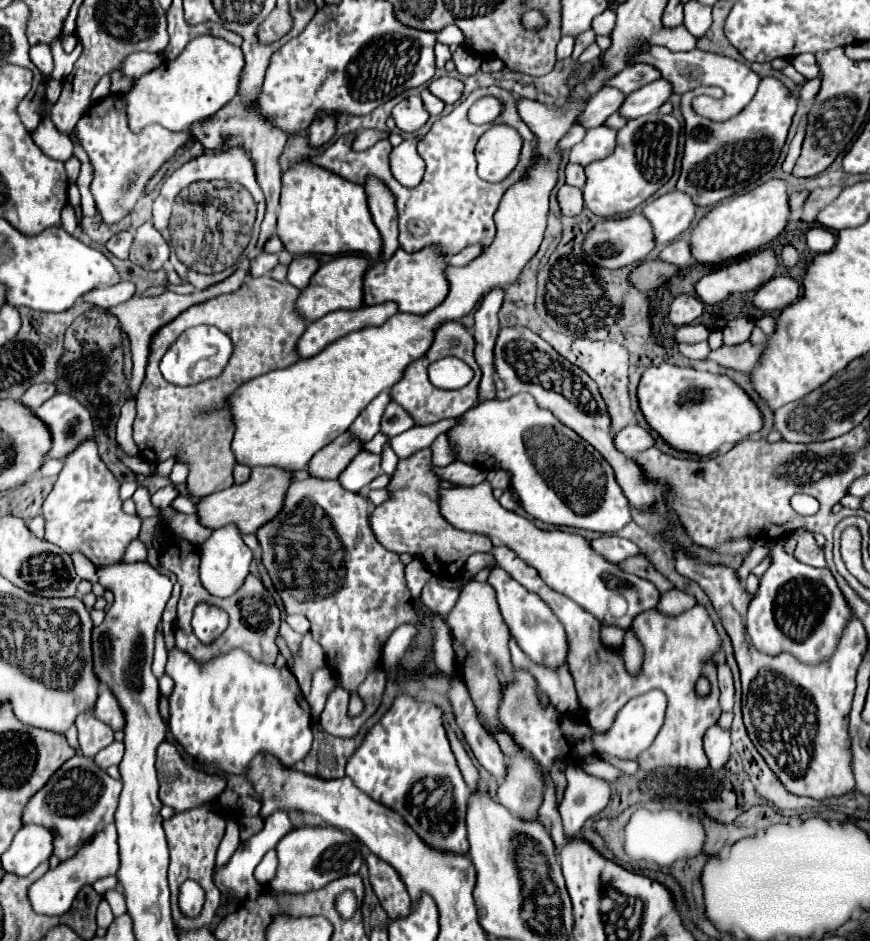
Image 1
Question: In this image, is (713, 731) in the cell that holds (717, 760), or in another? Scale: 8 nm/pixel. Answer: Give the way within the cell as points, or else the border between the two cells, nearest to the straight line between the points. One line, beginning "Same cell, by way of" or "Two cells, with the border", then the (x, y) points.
Same cell, by way of (720, 746)

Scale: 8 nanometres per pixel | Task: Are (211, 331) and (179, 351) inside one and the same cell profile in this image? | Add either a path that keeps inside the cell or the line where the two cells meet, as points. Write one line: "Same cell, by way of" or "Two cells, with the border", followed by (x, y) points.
Same cell, by way of (211, 339), (197, 344)

